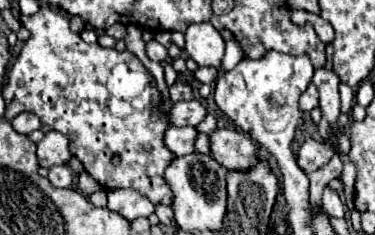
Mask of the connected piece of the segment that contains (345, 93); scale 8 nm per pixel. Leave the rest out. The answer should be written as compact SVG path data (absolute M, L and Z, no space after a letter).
M340 84L340 98L342 98L342 112L350 112L352 100L354 100L354 90L348 84Z

